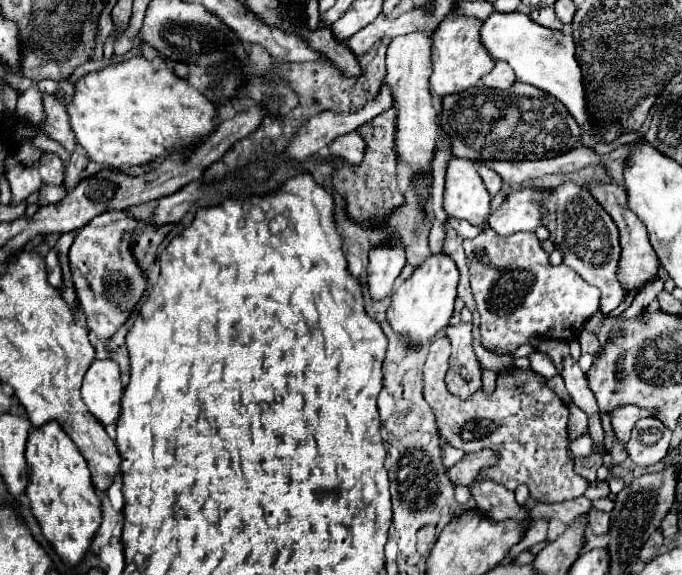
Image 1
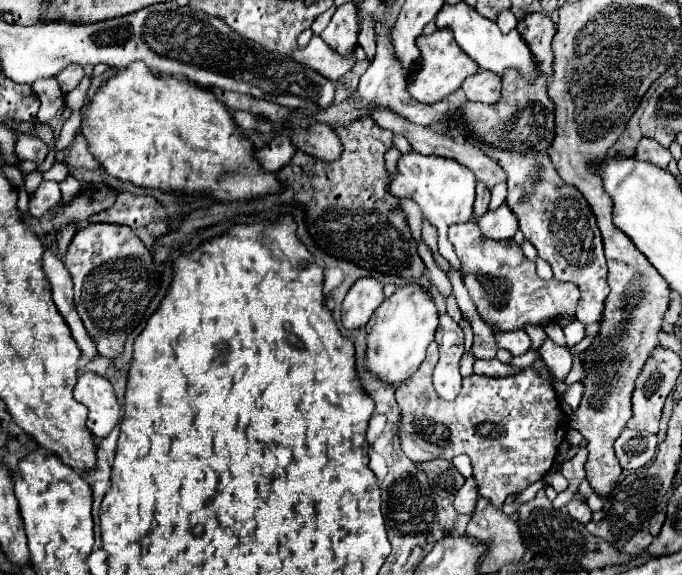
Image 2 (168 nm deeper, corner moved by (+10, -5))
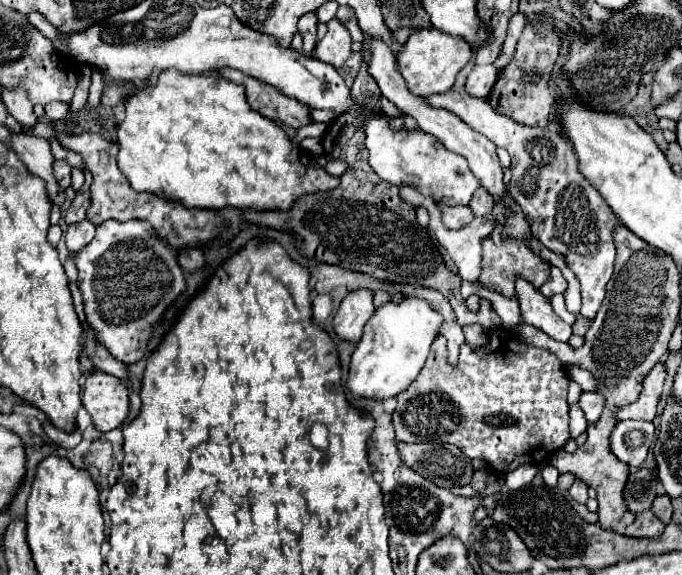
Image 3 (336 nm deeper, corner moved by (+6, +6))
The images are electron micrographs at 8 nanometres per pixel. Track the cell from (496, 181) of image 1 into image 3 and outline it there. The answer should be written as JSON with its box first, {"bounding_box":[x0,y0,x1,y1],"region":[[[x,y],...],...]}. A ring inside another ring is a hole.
{"bounding_box":[467,187,493,217],"region":[[[479,187],[467,207],[473,211],[475,217],[485,217],[493,211],[493,197],[489,197],[489,193],[485,193],[485,189]]]}

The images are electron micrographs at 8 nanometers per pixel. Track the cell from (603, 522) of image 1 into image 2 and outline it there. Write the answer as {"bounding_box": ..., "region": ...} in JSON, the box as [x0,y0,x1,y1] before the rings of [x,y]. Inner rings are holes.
{"bounding_box":[567,500,593,524],"region":[[[571,500],[569,504],[567,504],[567,510],[569,510],[569,514],[571,514],[571,518],[573,520],[577,520],[579,524],[587,524],[587,522],[591,522],[591,516],[593,516],[593,512],[589,510],[589,506],[585,504],[585,502],[581,502],[581,500]]]}

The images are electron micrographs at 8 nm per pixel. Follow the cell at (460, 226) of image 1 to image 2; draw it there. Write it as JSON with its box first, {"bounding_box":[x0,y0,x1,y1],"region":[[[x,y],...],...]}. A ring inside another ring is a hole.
{"bounding_box":[489,184,507,210],"region":[[[497,184],[495,188],[491,188],[491,202],[489,202],[489,210],[497,210],[503,202],[505,202],[505,196],[507,196],[507,186],[505,184]]]}

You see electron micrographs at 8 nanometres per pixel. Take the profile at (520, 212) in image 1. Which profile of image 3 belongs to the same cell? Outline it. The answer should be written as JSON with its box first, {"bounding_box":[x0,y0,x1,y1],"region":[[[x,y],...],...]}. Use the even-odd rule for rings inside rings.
{"bounding_box":[400,186,497,281],"region":[[[401,186],[400,196],[404,201],[407,201],[409,205],[423,205],[429,215],[431,215],[431,221],[429,221],[429,227],[435,231],[439,243],[447,249],[447,253],[453,257],[457,269],[459,269],[459,275],[463,281],[477,281],[479,275],[481,275],[481,257],[483,257],[483,249],[481,249],[481,241],[485,237],[489,237],[489,233],[493,231],[493,227],[497,225],[491,217],[475,217],[469,225],[465,225],[463,229],[457,229],[457,231],[449,231],[445,229],[445,225],[441,225],[441,211],[437,209],[437,205],[433,201],[429,201],[427,197],[421,197],[419,191],[415,191],[415,187]]]}

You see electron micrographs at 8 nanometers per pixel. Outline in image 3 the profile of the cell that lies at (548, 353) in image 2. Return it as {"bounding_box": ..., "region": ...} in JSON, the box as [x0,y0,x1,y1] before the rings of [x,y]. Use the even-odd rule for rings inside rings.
{"bounding_box":[515,277,571,341],"region":[[[515,277],[515,293],[517,293],[517,301],[519,301],[519,309],[521,309],[521,317],[525,323],[537,327],[539,331],[547,333],[549,337],[557,339],[557,341],[569,341],[571,337],[571,325],[563,323],[549,299],[545,299],[539,289],[535,289],[527,279],[523,277]]]}

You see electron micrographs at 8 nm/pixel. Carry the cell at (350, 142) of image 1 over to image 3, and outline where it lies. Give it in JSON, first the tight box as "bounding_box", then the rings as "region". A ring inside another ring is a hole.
{"bounding_box":[217,69,311,129],"region":[[[217,69],[217,73],[237,85],[243,85],[247,91],[247,103],[261,113],[263,117],[269,117],[281,125],[299,129],[305,127],[311,117],[311,109],[307,105],[301,105],[297,99],[293,97],[285,97],[281,91],[273,89],[273,85],[265,85],[263,81],[257,81],[237,69]]]}

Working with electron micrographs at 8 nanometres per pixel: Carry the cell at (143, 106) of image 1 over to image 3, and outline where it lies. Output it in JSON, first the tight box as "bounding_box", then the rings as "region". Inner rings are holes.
{"bounding_box":[117,69,339,211],"region":[[[167,69],[165,73],[159,75],[159,81],[155,83],[155,87],[143,85],[139,87],[129,99],[127,99],[127,115],[123,119],[121,125],[117,125],[117,135],[119,135],[119,169],[125,173],[125,177],[129,179],[131,187],[135,191],[149,191],[149,193],[157,193],[163,199],[169,201],[179,201],[181,205],[185,205],[187,209],[223,209],[223,207],[235,207],[235,209],[255,209],[255,211],[287,211],[291,209],[291,205],[303,197],[303,195],[311,195],[317,191],[331,191],[335,187],[339,187],[339,177],[329,175],[323,167],[319,167],[305,151],[301,151],[289,137],[287,133],[271,119],[265,119],[263,115],[259,115],[257,111],[253,111],[247,105],[245,99],[245,89],[243,85],[231,83],[223,77],[215,77],[215,75],[197,75],[197,77],[189,77],[183,73],[177,73],[177,69]]]}

